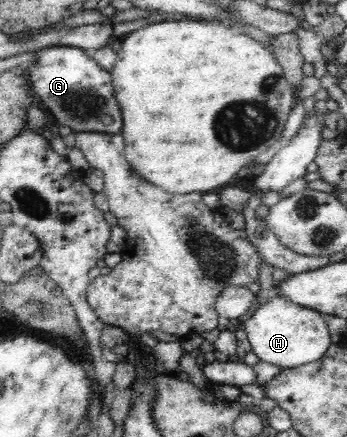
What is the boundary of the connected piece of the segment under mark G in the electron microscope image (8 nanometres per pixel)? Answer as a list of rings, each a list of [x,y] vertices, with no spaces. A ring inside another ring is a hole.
[[[52,46],[45,47],[44,49],[39,49],[33,51],[36,56],[35,64],[26,67],[27,69],[27,77],[30,77],[30,82],[32,89],[36,91],[36,100],[37,103],[40,104],[42,109],[47,109],[47,112],[50,115],[50,119],[52,123],[57,125],[66,125],[66,127],[70,127],[71,131],[95,131],[96,133],[108,133],[108,134],[120,134],[123,126],[123,119],[121,116],[121,107],[118,104],[117,98],[115,97],[115,91],[113,90],[113,81],[112,76],[109,70],[102,69],[98,62],[94,58],[91,58],[86,54],[85,50],[79,47],[70,47],[70,46]]]

